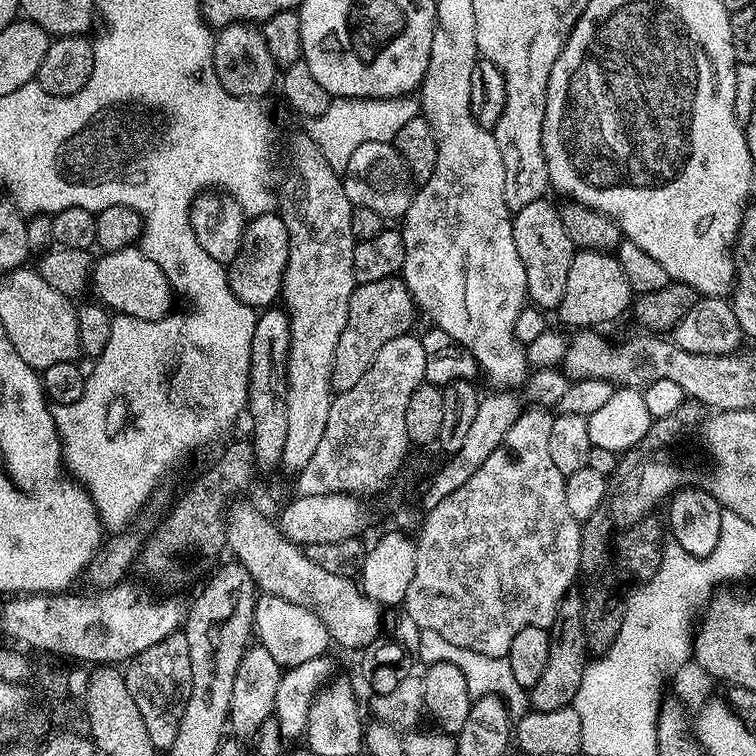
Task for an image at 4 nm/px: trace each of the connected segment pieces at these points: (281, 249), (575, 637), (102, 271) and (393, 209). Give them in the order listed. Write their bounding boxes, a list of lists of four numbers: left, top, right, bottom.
[[226,211,287,310],[530,594,590,712],[90,246,174,322],[342,142,414,222]]

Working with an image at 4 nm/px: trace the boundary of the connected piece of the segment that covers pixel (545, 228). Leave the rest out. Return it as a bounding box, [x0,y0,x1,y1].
[512,198,578,310]

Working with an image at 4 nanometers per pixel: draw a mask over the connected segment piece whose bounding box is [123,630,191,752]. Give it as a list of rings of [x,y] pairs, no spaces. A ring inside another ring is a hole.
[[[172,632],[130,660],[124,668],[125,684],[140,711],[153,746],[166,752],[177,734],[179,713],[176,704],[178,688],[187,687],[191,680],[189,647],[184,632]]]

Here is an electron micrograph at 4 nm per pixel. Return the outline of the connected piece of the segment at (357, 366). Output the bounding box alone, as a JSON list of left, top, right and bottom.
[332,276,418,393]

